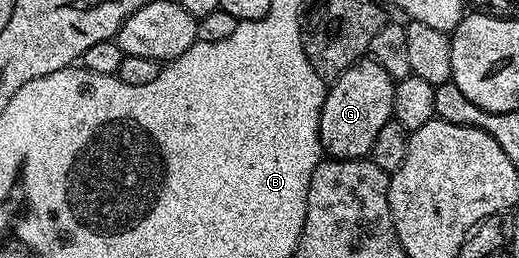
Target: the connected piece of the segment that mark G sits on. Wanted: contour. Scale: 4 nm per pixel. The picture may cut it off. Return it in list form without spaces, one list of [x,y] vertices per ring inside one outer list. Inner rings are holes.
[[[362,57],[328,84],[319,117],[321,150],[331,159],[363,159],[368,156],[379,129],[393,118],[395,81],[371,57]]]

